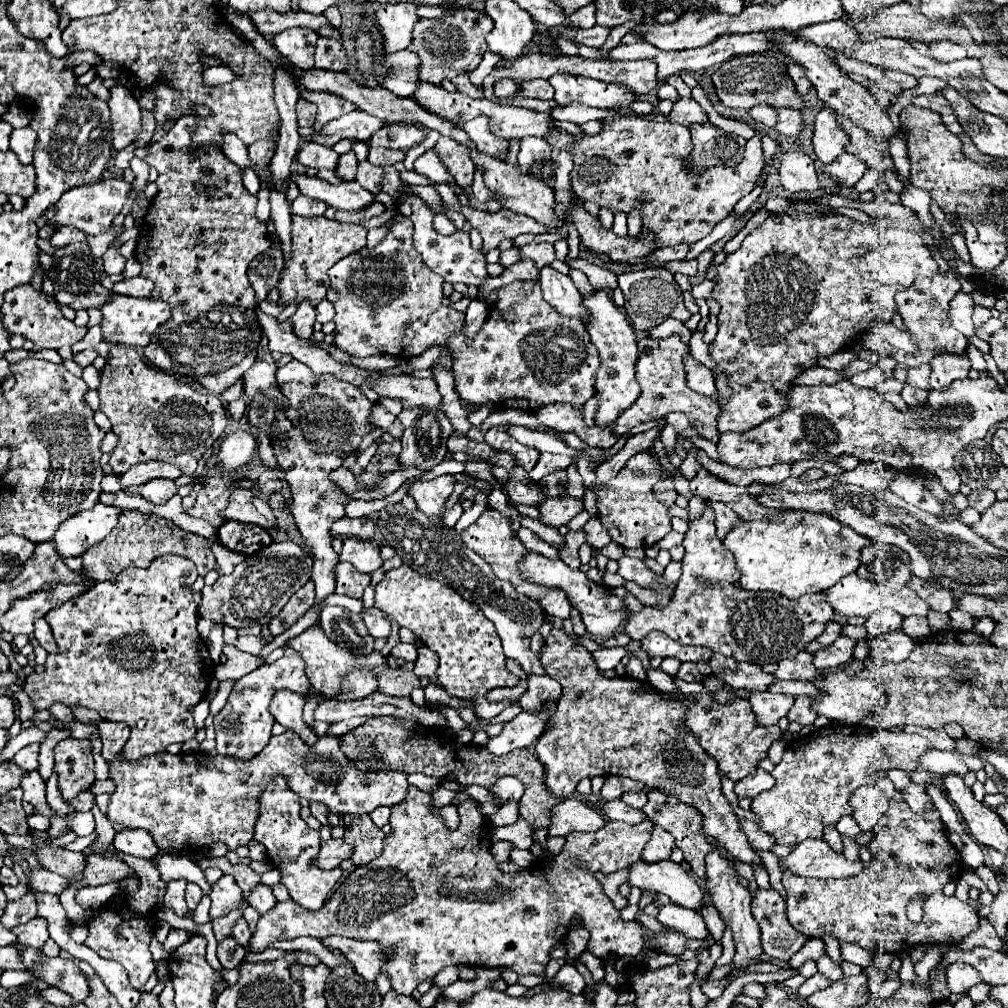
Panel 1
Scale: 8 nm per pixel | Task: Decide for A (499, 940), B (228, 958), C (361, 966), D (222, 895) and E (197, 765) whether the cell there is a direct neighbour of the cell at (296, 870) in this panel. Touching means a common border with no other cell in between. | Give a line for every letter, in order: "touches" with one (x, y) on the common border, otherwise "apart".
A: touches (308, 908)
B: apart
C: apart
D: apart
E: touches (258, 801)

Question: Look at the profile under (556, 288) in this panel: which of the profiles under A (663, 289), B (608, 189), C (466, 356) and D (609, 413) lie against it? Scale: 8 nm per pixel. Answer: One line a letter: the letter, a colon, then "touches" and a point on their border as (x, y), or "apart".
A: apart
B: apart
C: touches (553, 306)
D: touches (584, 307)

